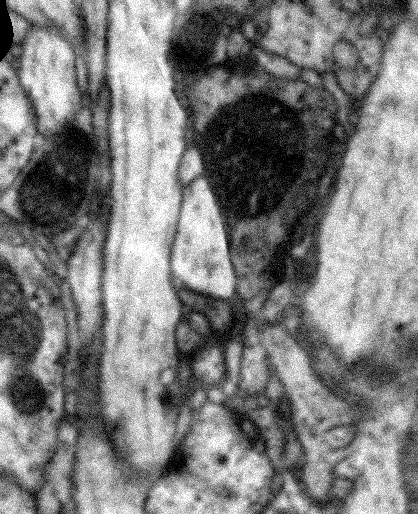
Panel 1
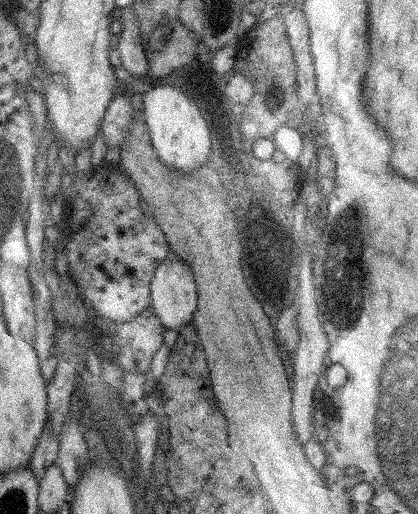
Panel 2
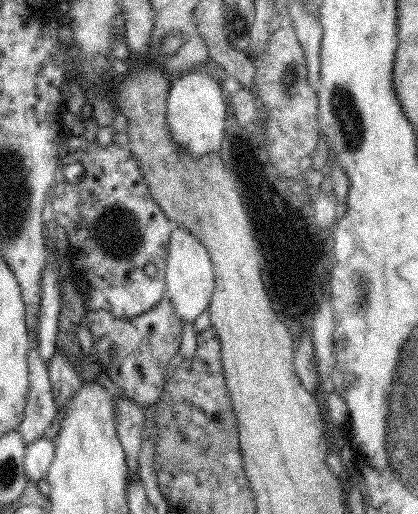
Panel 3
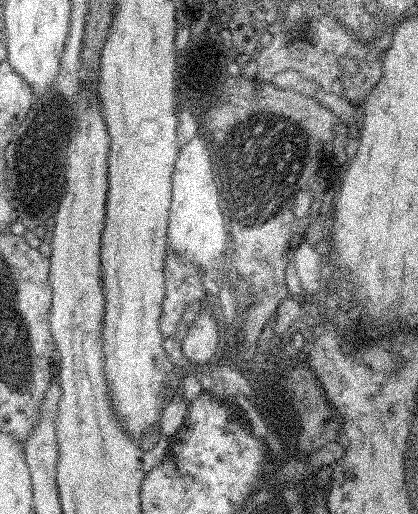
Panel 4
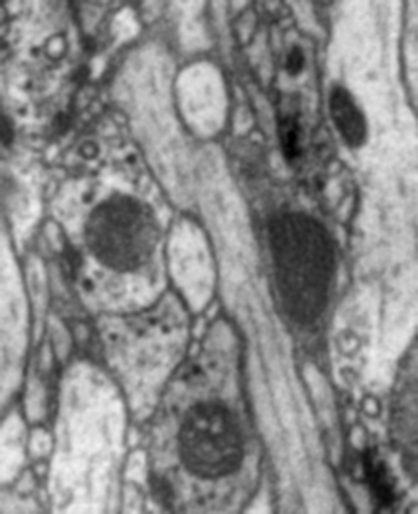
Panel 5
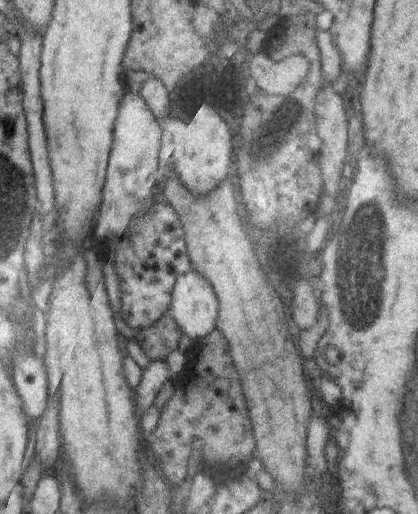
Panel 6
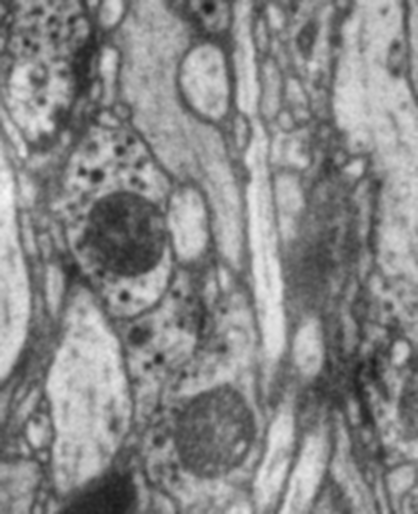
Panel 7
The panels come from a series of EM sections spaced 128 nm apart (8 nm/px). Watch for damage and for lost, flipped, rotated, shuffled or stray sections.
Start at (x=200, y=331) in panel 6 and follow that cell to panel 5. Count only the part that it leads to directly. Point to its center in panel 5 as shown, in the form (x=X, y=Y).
(x=191, y=263)

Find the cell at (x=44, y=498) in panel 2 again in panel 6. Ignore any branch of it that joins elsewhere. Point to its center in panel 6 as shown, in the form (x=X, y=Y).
(x=45, y=503)

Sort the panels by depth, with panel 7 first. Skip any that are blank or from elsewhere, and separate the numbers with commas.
7, 5, 3, 2, 6, 4, 1

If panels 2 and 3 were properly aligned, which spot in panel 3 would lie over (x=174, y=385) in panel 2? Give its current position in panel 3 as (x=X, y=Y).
(x=186, y=391)

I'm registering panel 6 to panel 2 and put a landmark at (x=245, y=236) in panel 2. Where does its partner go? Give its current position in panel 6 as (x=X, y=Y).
(x=263, y=231)

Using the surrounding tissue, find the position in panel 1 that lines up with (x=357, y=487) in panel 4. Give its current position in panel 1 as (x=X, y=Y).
(x=364, y=501)

